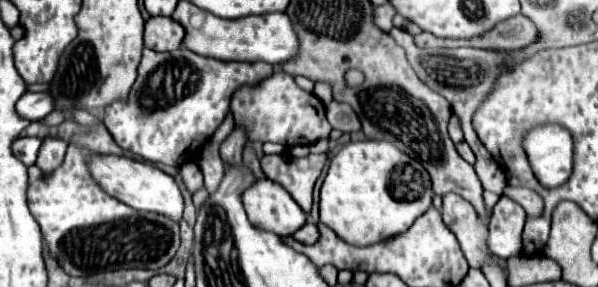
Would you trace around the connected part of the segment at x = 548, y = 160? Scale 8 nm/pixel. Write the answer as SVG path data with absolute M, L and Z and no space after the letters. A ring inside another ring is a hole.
M546 123L532 127L522 141L530 167L538 181L552 189L566 183L566 177L574 169L574 145L572 135L558 123Z

